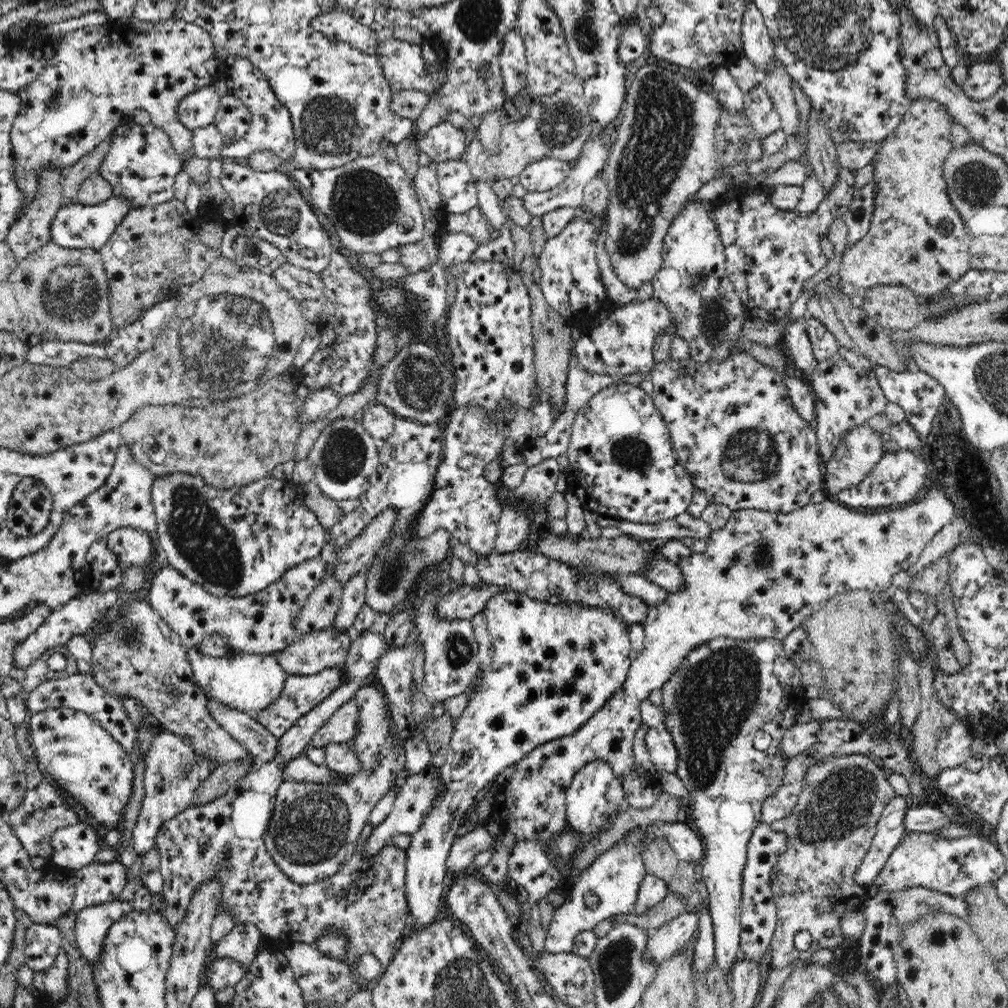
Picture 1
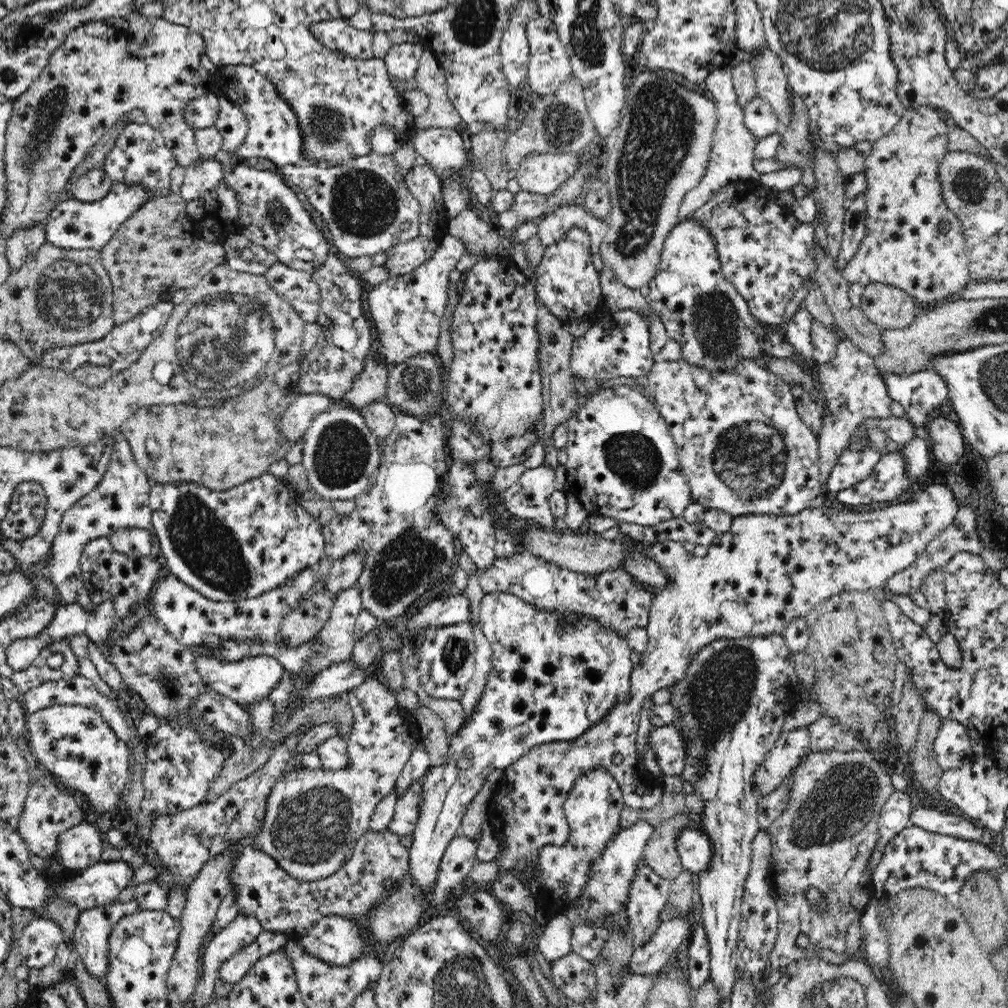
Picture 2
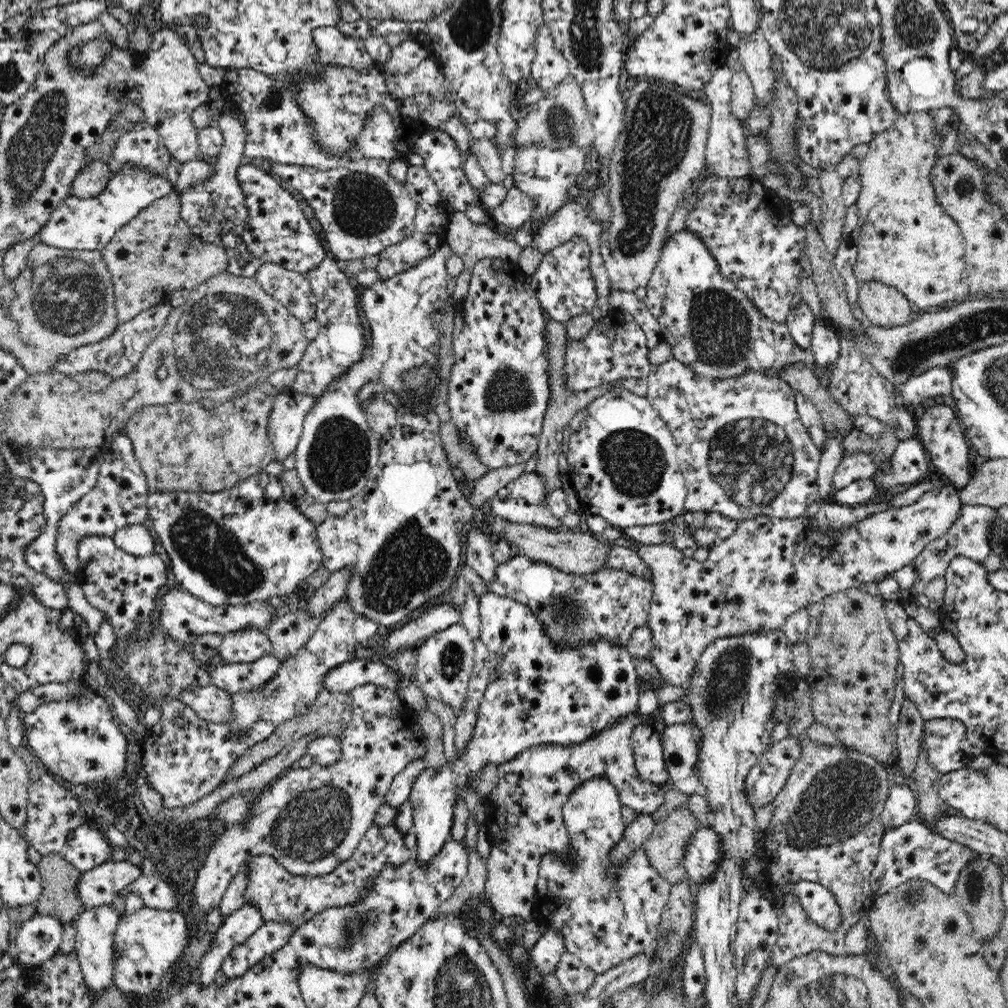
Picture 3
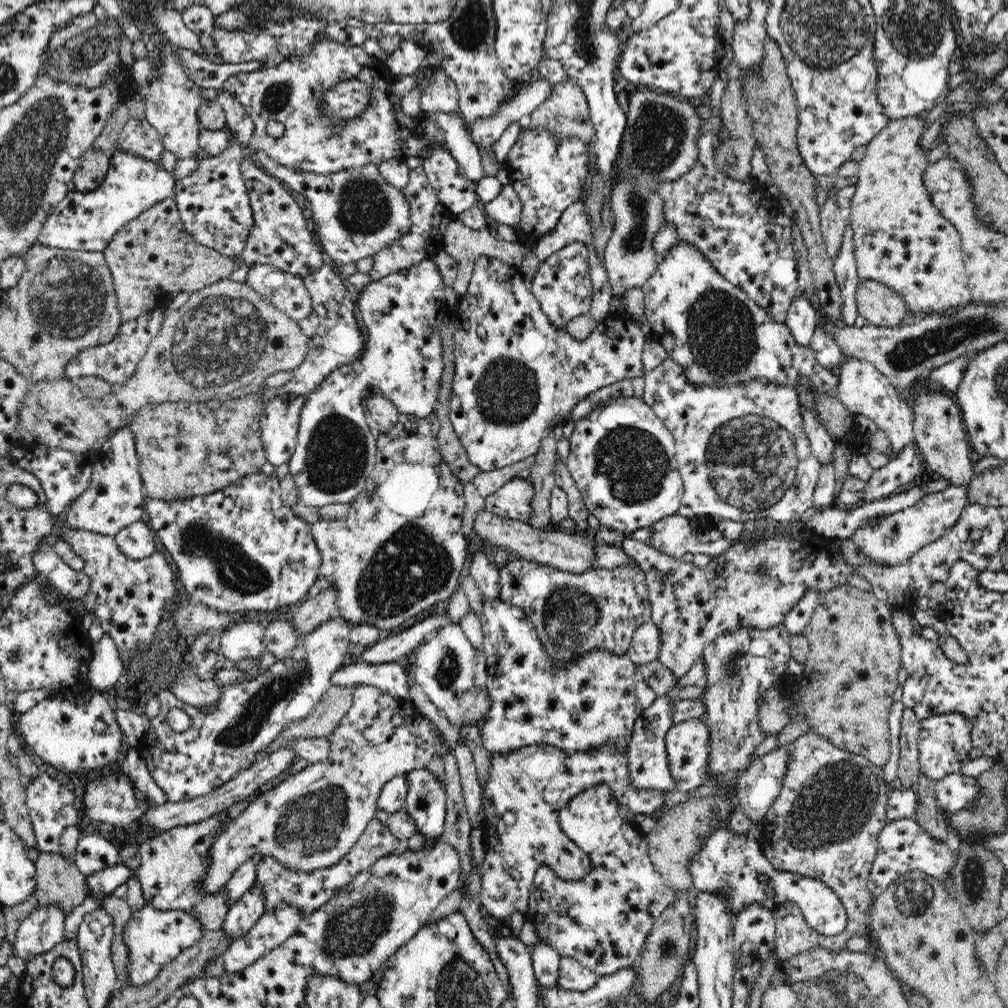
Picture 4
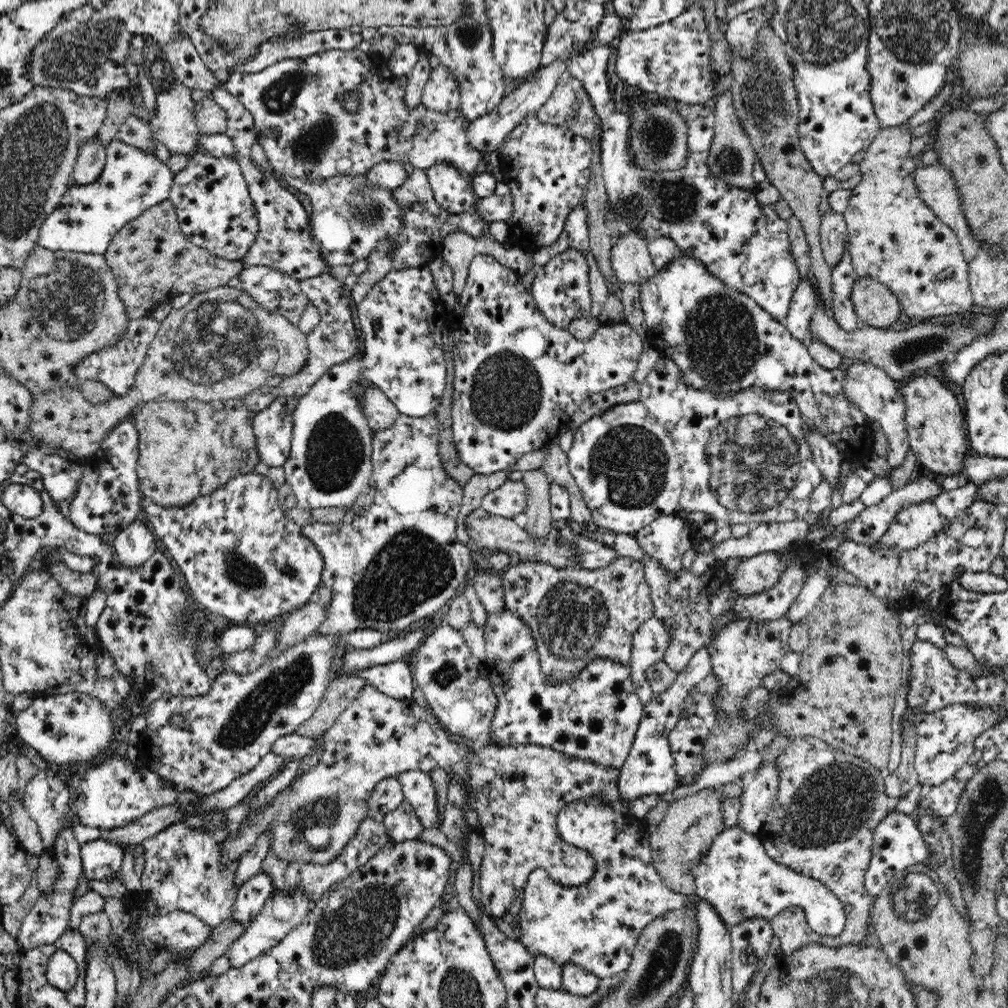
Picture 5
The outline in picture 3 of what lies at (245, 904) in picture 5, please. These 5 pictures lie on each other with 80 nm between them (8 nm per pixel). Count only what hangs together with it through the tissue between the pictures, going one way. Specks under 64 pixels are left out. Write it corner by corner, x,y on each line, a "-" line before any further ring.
242,905
235,913
227,916
221,927
213,934
208,950
200,958
195,980
206,987
214,983
214,977
221,968
224,958
236,946
250,938
263,920
261,912
254,905

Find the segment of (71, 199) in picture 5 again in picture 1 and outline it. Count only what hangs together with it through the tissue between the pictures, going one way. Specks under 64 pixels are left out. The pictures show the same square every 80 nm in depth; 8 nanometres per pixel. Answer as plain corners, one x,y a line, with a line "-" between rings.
110,198
96,206
86,206
76,201
66,202
57,212
51,226
53,242
61,247
74,249
101,249
112,233
118,228
122,218
132,210
132,205
124,198

